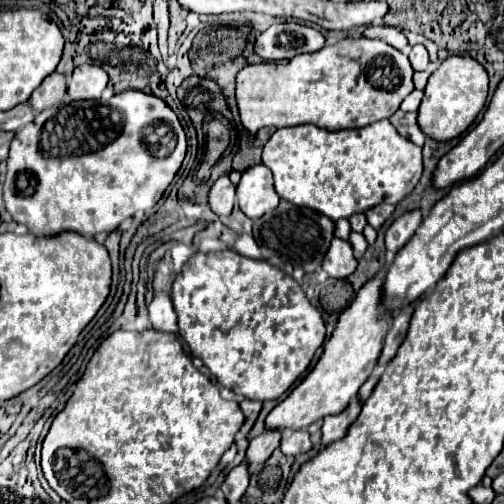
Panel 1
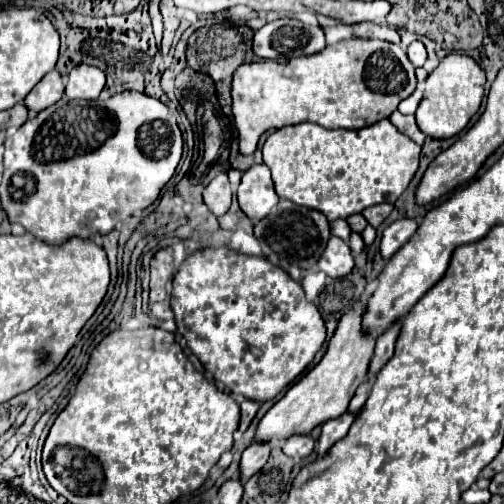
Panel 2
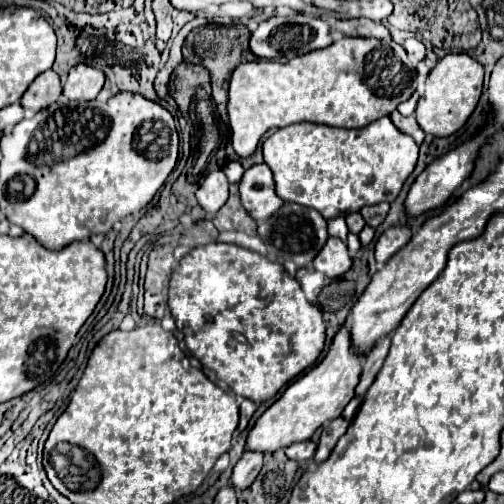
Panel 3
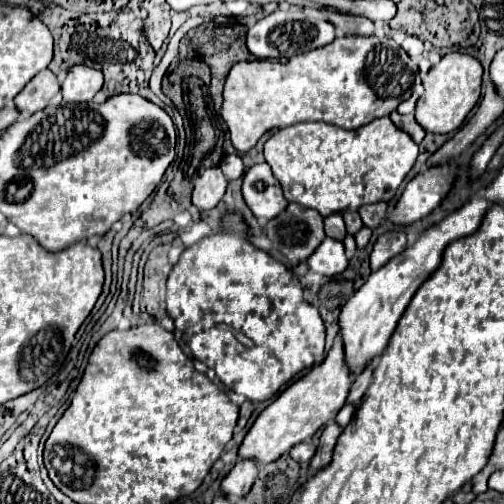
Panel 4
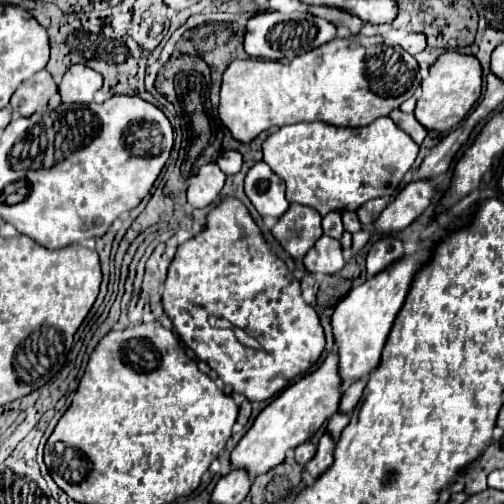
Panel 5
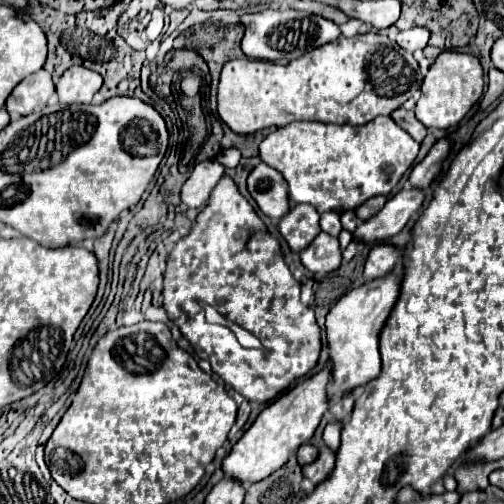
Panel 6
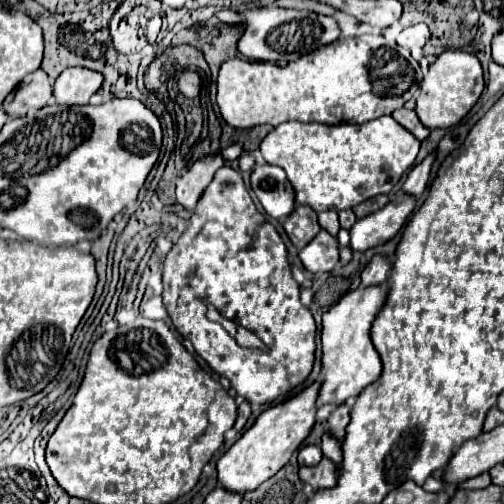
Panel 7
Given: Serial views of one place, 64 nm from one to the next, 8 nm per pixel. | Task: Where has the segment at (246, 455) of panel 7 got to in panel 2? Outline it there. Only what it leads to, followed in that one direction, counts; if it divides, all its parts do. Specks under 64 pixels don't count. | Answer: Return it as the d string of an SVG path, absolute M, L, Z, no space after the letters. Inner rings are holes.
M366 296L362 298L362 302L356 306L354 312L348 312L342 316L334 336L330 338L328 342L328 350L324 354L324 358L318 362L318 366L314 366L306 376L302 376L266 414L264 418L258 422L258 428L256 428L256 436L254 436L254 442L260 442L260 444L268 444L268 442L274 442L274 440L286 440L290 436L302 436L302 434L310 434L318 424L324 424L332 418L338 418L340 414L346 412L356 388L366 380L366 372L368 372L368 362L374 354L374 338L366 336L362 332L362 326L360 326L360 312L364 312L364 300Z

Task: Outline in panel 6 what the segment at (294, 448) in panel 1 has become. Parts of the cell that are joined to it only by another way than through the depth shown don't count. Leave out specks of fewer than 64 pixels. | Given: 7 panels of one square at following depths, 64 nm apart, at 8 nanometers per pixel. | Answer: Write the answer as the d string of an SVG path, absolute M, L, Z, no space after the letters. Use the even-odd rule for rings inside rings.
M302 444L302 446L298 448L298 464L300 464L300 466L310 464L312 460L316 460L316 456L318 456L318 448L312 446L312 444Z

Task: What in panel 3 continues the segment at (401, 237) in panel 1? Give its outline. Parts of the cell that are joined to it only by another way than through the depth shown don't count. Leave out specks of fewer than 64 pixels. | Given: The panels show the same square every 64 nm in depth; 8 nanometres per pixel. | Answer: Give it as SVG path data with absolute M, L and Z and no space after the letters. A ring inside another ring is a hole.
M392 226L388 228L376 242L374 248L374 258L376 258L376 266L382 268L390 256L394 256L400 248L404 248L408 244L408 240L412 238L410 228L406 226Z

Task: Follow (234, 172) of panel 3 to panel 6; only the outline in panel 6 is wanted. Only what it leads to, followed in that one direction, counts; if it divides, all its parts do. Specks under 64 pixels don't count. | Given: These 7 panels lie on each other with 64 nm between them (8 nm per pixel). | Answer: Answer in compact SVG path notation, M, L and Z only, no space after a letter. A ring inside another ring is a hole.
M228 148L228 150L222 150L218 154L218 160L226 166L226 168L236 168L240 164L240 152L236 148Z

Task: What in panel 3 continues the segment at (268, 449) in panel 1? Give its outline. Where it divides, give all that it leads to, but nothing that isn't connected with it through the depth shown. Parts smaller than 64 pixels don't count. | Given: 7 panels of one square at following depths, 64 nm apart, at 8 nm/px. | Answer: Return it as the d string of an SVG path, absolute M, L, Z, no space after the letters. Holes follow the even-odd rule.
M244 452L244 456L234 466L234 472L230 476L230 486L234 490L246 490L248 486L252 486L252 482L260 474L262 464L264 464L264 454L260 454L260 452Z

